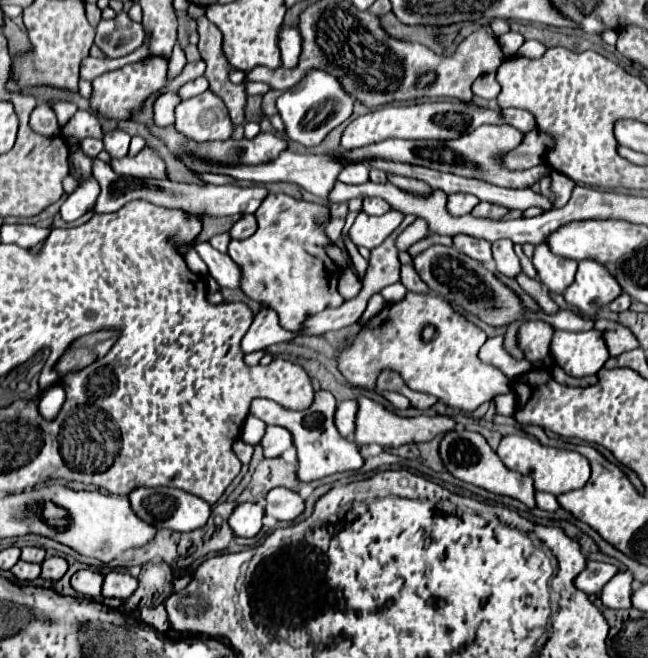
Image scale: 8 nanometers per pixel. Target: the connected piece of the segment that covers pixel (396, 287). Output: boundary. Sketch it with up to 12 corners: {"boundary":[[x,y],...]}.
{"boundary":[[401,282],[381,290],[387,302],[397,302],[405,296]]}

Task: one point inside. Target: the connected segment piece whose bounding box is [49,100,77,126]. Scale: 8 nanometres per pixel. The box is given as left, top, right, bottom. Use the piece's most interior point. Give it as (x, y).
(63, 110)

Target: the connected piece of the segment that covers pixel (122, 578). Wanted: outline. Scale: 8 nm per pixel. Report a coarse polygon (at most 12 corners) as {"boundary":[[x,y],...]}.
{"boundary":[[109,572],[103,596],[119,600],[137,590],[137,578],[127,572]]}

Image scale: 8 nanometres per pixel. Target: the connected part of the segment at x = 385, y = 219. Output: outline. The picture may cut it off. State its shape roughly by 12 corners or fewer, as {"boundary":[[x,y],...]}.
{"boundary":[[389,210],[383,216],[361,212],[349,230],[355,246],[379,246],[405,214]]}

